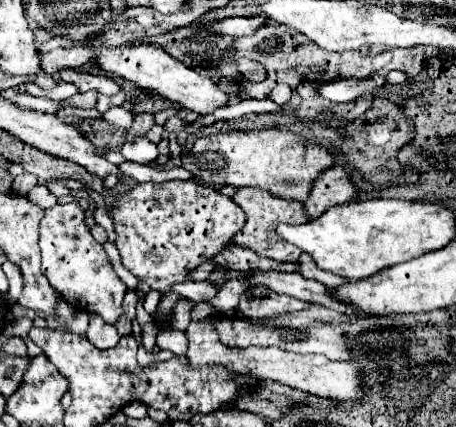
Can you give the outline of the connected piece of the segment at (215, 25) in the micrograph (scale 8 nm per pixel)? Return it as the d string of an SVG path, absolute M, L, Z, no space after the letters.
M254 16L254 18L224 18L224 20L216 20L210 24L210 28L214 32L222 32L222 34L230 34L230 36L250 36L254 34L254 30L258 30L260 26L264 26L268 20L266 16Z

